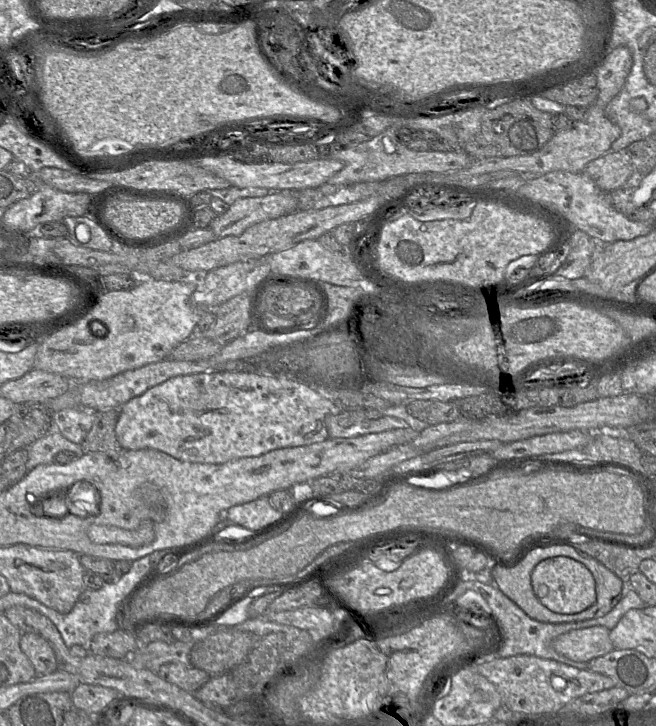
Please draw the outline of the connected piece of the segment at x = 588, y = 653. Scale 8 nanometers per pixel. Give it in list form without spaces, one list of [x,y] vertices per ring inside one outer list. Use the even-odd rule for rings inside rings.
[[[601,626],[566,632],[552,641],[552,648],[577,662],[590,662],[614,650],[610,630]]]

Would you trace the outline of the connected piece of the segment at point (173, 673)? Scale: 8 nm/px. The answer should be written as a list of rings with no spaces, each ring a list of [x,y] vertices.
[[[179,662],[163,664],[158,670],[158,676],[190,693],[197,691],[211,678],[206,671]]]

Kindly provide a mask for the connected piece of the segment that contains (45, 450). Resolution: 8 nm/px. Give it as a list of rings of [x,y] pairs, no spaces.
[[[53,419],[52,430],[25,449],[28,449],[27,472],[40,464],[55,463],[56,455],[63,450],[71,451],[77,457],[85,454],[81,444],[68,440],[57,430]]]

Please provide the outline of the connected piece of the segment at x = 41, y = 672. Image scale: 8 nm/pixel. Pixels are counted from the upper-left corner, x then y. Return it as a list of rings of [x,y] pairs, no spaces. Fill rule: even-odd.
[[[22,633],[20,647],[33,665],[37,676],[45,676],[58,670],[52,646],[40,635]]]

